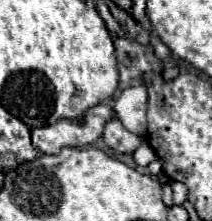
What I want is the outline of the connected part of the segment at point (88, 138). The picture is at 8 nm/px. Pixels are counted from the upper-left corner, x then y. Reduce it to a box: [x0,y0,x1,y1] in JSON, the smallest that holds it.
[31,103,115,155]

